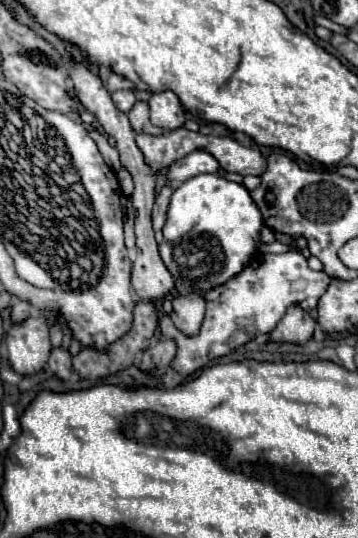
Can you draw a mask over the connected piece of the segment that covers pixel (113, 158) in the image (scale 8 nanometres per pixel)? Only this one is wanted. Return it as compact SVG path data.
M93 134L93 140L95 140L95 144L97 144L97 148L99 148L99 152L101 152L101 156L103 156L105 164L107 164L109 168L113 168L115 172L117 172L117 170L121 170L119 154L117 154L117 150L115 150L113 146L109 146L107 138L105 138L105 136L101 136L101 134Z

